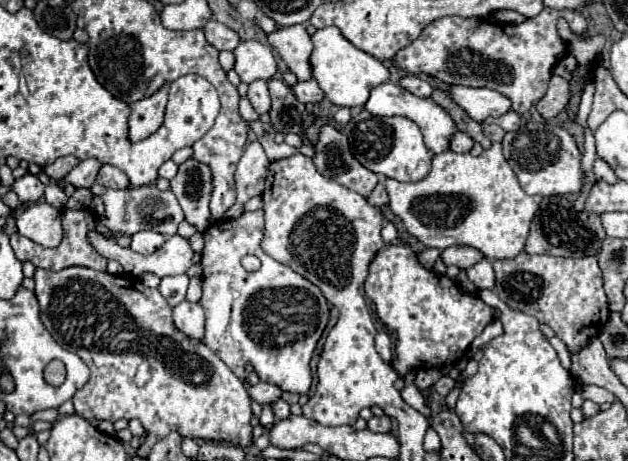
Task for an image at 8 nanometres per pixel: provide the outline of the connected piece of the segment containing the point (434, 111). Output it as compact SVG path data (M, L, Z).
M382 83L382 85L374 87L374 91L370 93L370 99L366 101L364 109L370 111L372 115L378 115L378 117L408 117L410 121L414 121L420 127L420 131L424 135L424 143L434 155L448 151L452 137L458 133L458 127L452 121L452 117L446 113L446 109L436 105L432 97L426 97L426 99L416 97L410 91L406 91L406 89L402 89L400 85L394 85L394 83Z

